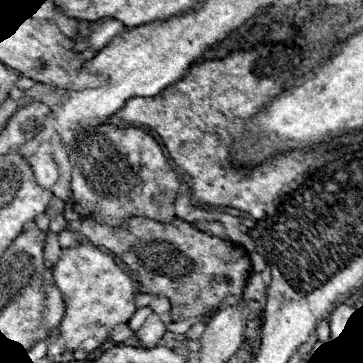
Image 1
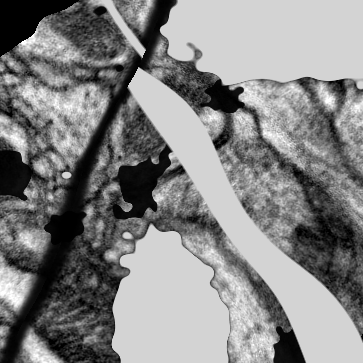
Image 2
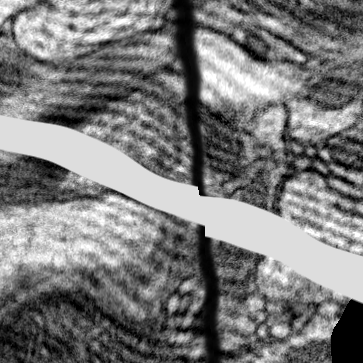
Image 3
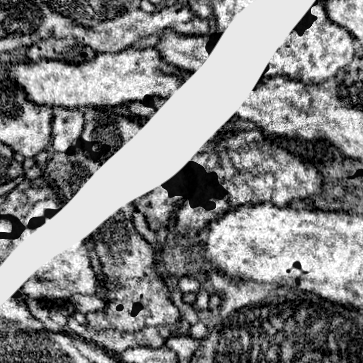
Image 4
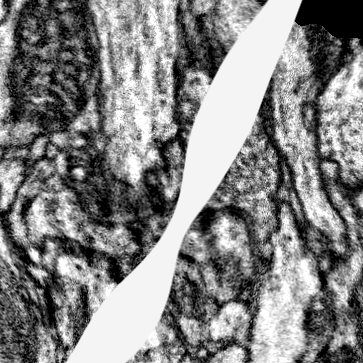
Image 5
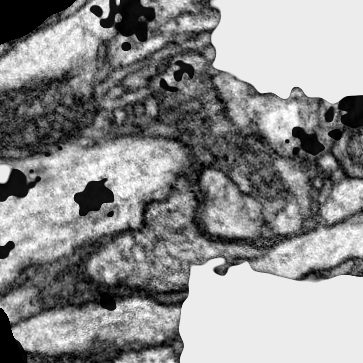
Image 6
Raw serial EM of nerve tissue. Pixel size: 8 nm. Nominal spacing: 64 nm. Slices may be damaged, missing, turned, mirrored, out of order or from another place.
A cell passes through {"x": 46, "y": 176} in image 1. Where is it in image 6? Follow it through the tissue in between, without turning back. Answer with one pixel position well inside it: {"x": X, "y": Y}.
{"x": 289, "y": 221}

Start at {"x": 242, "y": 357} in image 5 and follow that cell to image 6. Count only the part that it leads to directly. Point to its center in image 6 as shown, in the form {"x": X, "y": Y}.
{"x": 347, "y": 196}

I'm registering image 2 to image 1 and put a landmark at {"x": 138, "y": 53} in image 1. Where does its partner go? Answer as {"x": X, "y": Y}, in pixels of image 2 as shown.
{"x": 303, "y": 125}

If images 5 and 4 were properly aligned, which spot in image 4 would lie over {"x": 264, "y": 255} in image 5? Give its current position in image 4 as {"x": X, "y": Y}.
{"x": 121, "y": 108}

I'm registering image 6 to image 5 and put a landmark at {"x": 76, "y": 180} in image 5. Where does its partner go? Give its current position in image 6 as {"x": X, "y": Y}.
{"x": 158, "y": 109}

